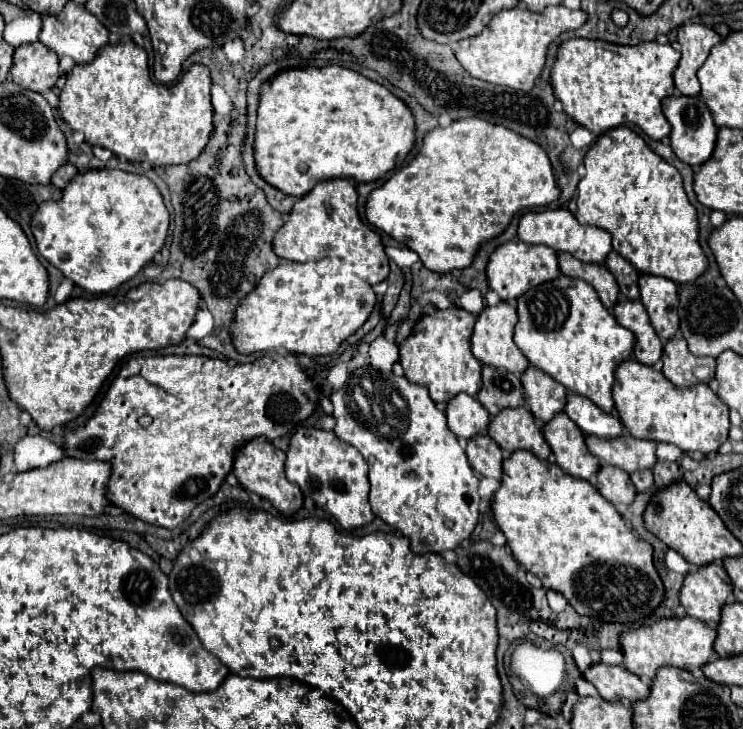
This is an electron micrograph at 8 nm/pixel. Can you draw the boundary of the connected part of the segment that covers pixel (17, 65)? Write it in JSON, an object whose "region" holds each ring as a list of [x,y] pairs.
{"region":[[[42,42],[22,44],[14,50],[14,64],[10,68],[10,76],[16,84],[28,90],[50,90],[60,78],[58,56]]]}

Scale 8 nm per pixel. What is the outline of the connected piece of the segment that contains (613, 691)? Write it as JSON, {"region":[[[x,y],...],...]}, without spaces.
{"region":[[[598,662],[586,668],[584,678],[592,682],[598,694],[608,702],[618,702],[622,698],[626,698],[626,702],[636,702],[650,694],[650,686],[644,684],[638,676],[630,674],[624,666]]]}

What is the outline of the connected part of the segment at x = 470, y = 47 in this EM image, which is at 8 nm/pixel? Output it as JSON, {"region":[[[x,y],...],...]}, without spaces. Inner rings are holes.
{"region":[[[518,2],[514,8],[494,14],[486,30],[482,30],[480,34],[460,40],[454,56],[472,78],[526,92],[534,88],[534,82],[542,72],[548,44],[556,40],[562,32],[580,28],[586,18],[586,12],[568,10],[560,4],[546,6],[542,12],[530,12],[526,10],[526,6],[522,6],[522,2]]]}

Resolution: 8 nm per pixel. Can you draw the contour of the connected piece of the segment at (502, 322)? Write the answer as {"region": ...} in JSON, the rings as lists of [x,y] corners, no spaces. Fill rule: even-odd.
{"region":[[[500,300],[496,306],[484,306],[484,310],[478,314],[478,320],[474,324],[474,334],[470,336],[470,350],[474,358],[480,360],[482,364],[498,366],[504,370],[514,370],[514,374],[520,376],[530,366],[530,362],[518,350],[518,346],[514,346],[514,340],[512,340],[514,322],[518,322],[518,314],[512,302]]]}

